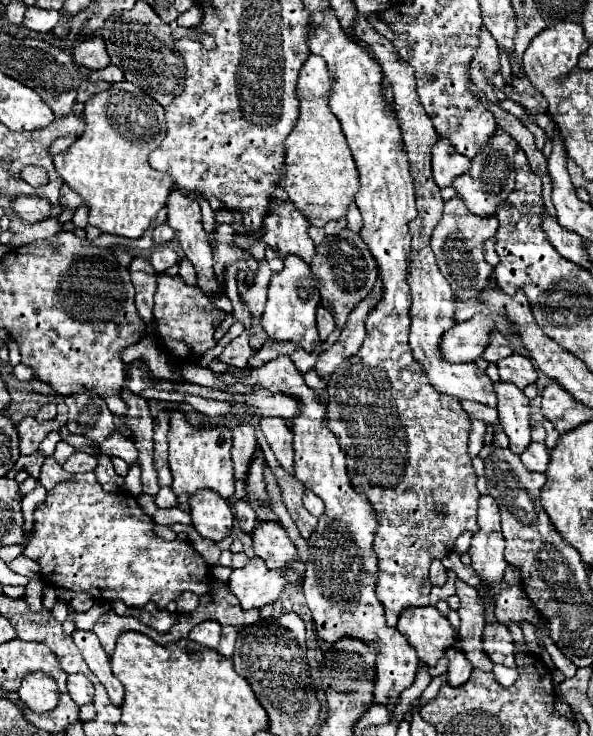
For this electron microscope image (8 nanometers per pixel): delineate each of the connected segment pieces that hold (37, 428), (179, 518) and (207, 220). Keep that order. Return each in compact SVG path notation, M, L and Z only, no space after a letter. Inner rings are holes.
M25 416L19 426L17 426L17 432L19 432L19 450L23 456L29 456L29 454L35 454L39 444L43 442L43 438L53 430L53 426L63 426L65 424L65 418L59 420L51 420L51 422L45 422L45 424L39 424L33 416Z
M167 508L167 510L157 510L155 514L153 514L153 520L157 522L157 524L165 524L165 526L171 526L171 524L177 524L177 522L181 522L181 524L191 524L191 516L185 512L185 510L181 510L181 508Z
M201 198L199 200L199 205L202 212L203 227L205 231L207 232L209 243L211 244L211 247L213 248L213 238L211 236L211 232L213 232L217 224L214 218L214 210L210 207L206 199Z

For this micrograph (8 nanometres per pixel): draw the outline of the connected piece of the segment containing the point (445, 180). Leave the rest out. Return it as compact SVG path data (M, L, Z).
M439 138L433 146L433 178L439 188L447 188L453 184L453 178L465 174L469 170L471 162L457 154L449 140Z

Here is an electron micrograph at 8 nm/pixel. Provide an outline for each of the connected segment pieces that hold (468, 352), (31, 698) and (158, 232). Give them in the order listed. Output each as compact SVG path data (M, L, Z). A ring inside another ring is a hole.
M475 314L471 320L455 324L443 334L439 342L441 356L447 362L457 364L473 362L483 354L485 346L489 344L489 334L493 332L493 328L493 320L483 314Z
M43 672L27 674L23 678L21 688L19 688L17 694L19 694L21 702L33 712L49 712L59 702L55 680L45 676Z
M159 224L159 226L155 226L155 230L153 230L153 242L155 242L157 246L167 244L173 236L175 236L175 230L173 230L169 224Z

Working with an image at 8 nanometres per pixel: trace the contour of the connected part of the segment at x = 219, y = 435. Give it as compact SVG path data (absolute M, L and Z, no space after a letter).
M173 412L169 420L169 468L173 474L171 490L179 494L195 494L197 490L215 490L221 498L229 500L235 490L233 460L231 460L231 430L229 426L195 428L181 412Z

